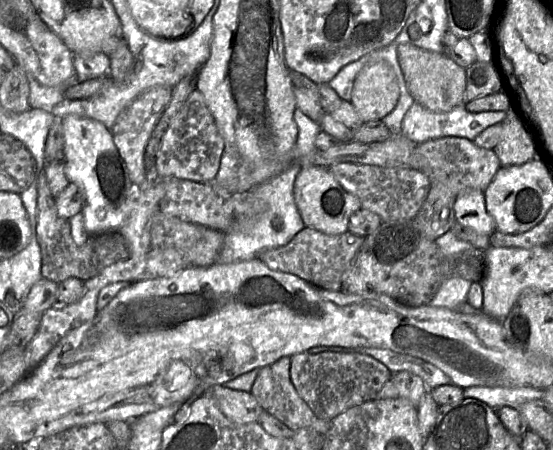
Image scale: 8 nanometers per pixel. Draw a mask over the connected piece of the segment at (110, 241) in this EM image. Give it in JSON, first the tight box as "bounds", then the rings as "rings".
{"bounds":[34,168,129,283],"rings":[[[44,168],[38,179],[37,223],[34,229],[34,236],[41,250],[43,277],[59,283],[74,275],[84,282],[99,274],[104,268],[129,257],[128,243],[118,231],[90,235],[84,243],[76,243],[71,235],[68,220],[61,218],[57,213],[55,200]]]}

